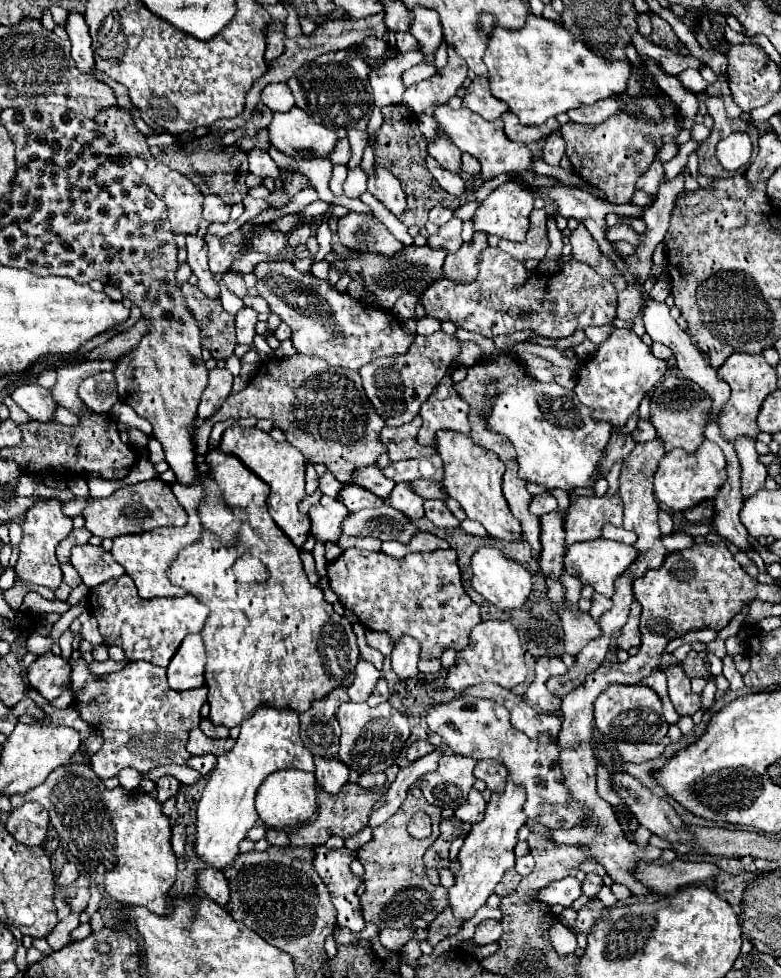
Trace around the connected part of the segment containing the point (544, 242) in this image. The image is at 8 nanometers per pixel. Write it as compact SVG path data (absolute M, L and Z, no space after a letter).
M534 209L530 215L530 229L523 242L500 241L498 245L504 253L518 261L536 259L540 261L546 255L548 249L548 237L546 237L546 211Z

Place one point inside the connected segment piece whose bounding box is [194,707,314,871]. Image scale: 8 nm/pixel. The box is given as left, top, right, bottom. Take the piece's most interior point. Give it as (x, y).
(269, 741)

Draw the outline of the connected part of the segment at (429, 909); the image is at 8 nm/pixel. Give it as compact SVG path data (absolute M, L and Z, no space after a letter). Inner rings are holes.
M412 787L408 791L408 797L404 801L402 807L380 827L376 827L372 831L372 839L362 845L358 849L358 861L362 863L366 873L364 873L364 883L366 883L366 891L362 895L362 917L366 923L374 923L378 927L378 931L386 929L386 927L406 927L412 919L424 919L426 923L432 923L436 919L438 913L442 913L442 909L448 905L448 891L442 887L442 885L432 885L430 879L426 877L426 873L422 871L424 869L424 853L426 849L438 839L438 823L440 823L440 809L430 805L424 797L422 797L422 789L420 787ZM418 811L423 811L430 815L432 819L432 837L430 839L422 839L422 841L416 841L416 839L410 839L410 835L406 833L406 823L409 822L412 817Z

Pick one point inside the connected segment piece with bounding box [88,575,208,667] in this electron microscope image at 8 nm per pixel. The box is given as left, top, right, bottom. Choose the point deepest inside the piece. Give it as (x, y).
(152, 630)

